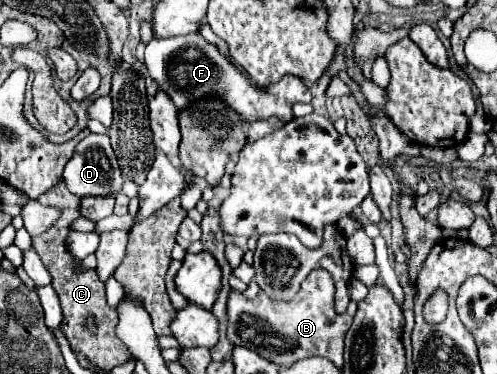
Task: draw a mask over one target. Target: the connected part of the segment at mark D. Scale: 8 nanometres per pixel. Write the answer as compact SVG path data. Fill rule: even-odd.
M90 133L84 141L76 145L74 157L64 167L64 181L70 193L78 197L86 195L116 195L122 191L122 173L118 167L118 159L110 147L108 135Z

